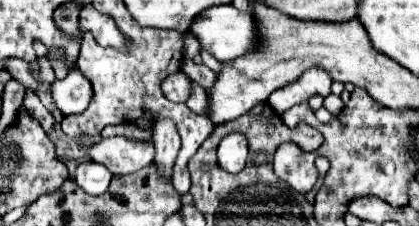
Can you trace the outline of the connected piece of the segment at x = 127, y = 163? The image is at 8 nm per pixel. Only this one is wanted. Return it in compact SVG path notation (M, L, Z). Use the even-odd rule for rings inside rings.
M127 137L101 139L89 149L93 161L103 163L113 175L127 175L153 163L151 141L129 141Z

